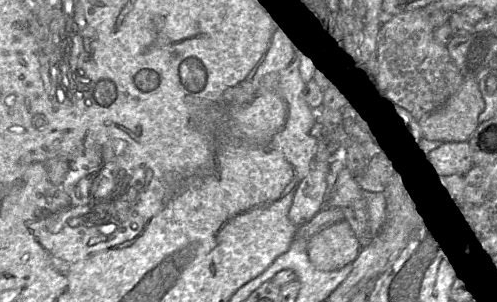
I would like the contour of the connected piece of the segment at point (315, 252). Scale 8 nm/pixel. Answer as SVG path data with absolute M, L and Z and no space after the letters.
M343 221L314 235L306 250L310 263L316 269L330 272L354 262L361 248L354 231Z

